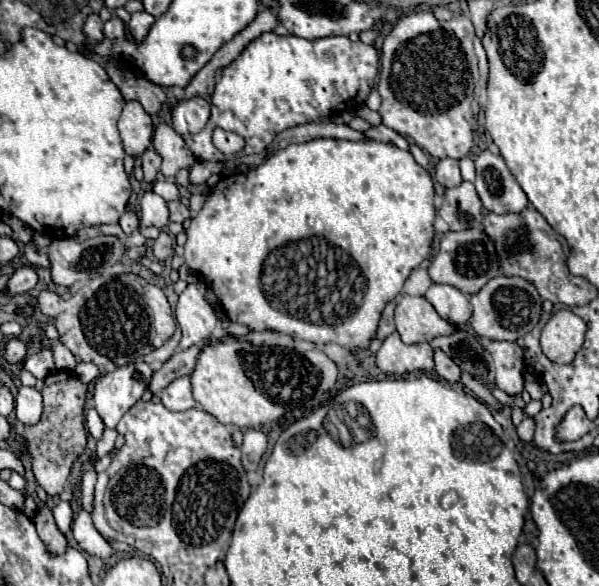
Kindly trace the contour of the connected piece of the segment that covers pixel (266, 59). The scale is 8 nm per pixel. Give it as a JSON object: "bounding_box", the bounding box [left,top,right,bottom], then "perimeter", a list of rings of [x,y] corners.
{"bounding_box":[188,32,378,162],"perimeter":[[[264,32],[256,40],[252,40],[244,48],[244,52],[240,52],[240,56],[232,60],[232,64],[224,68],[222,78],[218,80],[216,90],[212,94],[212,116],[204,130],[188,136],[188,148],[198,160],[226,162],[228,156],[224,156],[212,144],[212,132],[214,128],[220,126],[222,130],[236,132],[246,140],[246,148],[238,156],[262,154],[262,150],[266,150],[266,146],[274,140],[274,136],[286,128],[306,122],[322,122],[336,112],[354,112],[358,106],[366,102],[368,92],[374,86],[376,74],[378,74],[378,54],[370,44],[352,42],[348,36],[304,40],[292,34],[278,36],[272,32]]]}

